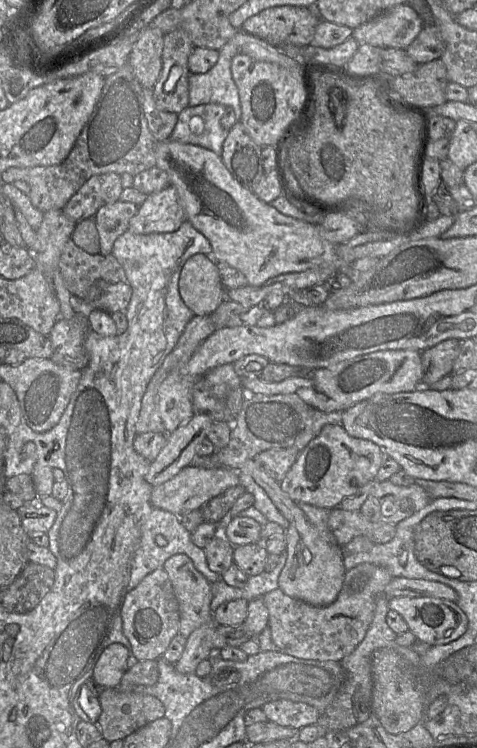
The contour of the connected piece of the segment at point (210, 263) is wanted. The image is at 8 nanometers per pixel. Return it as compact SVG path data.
M199 253L186 260L178 289L184 304L198 316L211 315L225 299L225 287L211 255Z

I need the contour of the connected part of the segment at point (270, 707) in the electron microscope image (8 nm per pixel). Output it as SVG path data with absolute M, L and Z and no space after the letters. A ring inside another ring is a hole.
M286 699L268 702L261 709L267 721L295 730L306 725L318 724L321 714L312 705Z

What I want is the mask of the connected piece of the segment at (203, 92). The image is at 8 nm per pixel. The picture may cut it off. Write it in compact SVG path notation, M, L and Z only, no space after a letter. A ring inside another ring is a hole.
M229 39L220 49L217 62L207 72L189 76L189 106L217 103L231 108L241 118L238 88L231 72L232 58L239 53L238 46Z

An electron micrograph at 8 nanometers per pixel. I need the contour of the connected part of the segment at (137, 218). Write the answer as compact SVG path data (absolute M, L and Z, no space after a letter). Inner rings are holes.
M169 185L150 194L130 219L128 230L136 234L175 232L186 220L176 189Z

